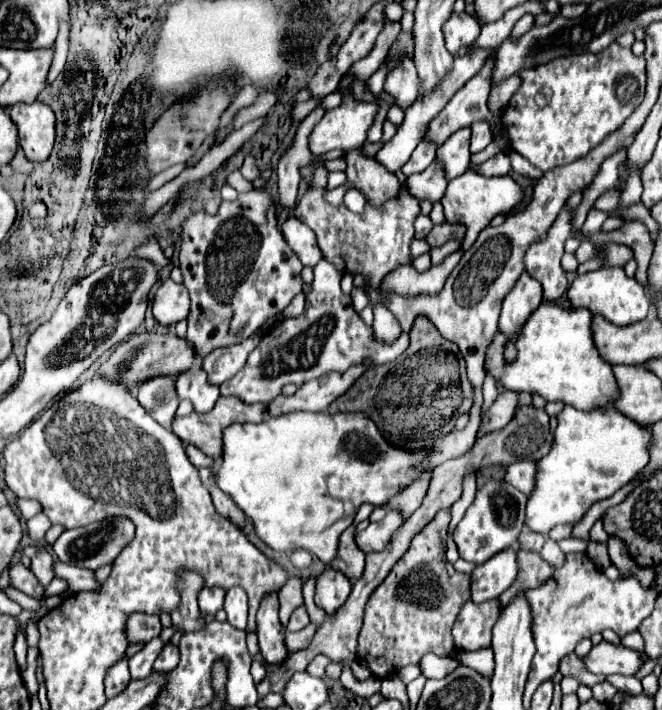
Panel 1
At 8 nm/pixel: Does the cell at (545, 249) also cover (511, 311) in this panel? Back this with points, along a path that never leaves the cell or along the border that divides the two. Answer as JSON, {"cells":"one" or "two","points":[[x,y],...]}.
{"cells":"two","points":[[525,271],[528,272],[528,274],[532,276],[532,278],[538,280],[538,282],[540,282],[540,284],[542,285],[543,299]]}

